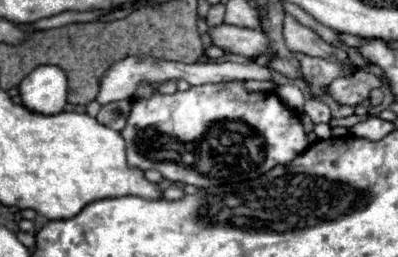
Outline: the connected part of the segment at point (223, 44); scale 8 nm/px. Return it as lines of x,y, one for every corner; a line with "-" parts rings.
218,24
208,28
212,44
222,48
224,52
230,54
242,54
246,58
256,58
266,52
270,46
270,38
264,30
250,30
250,28
240,28
240,26
230,26
230,24

